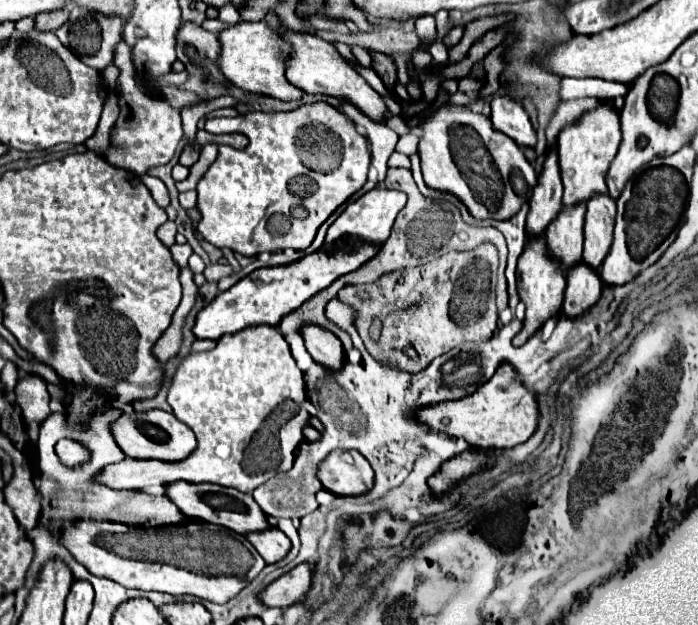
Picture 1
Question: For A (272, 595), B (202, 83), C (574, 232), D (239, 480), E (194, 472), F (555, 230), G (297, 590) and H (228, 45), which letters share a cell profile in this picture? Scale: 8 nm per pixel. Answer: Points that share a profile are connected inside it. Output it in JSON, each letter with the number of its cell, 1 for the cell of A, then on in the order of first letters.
{"A":1,"B":2,"C":3,"D":4,"E":4,"F":3,"G":1,"H":5}

